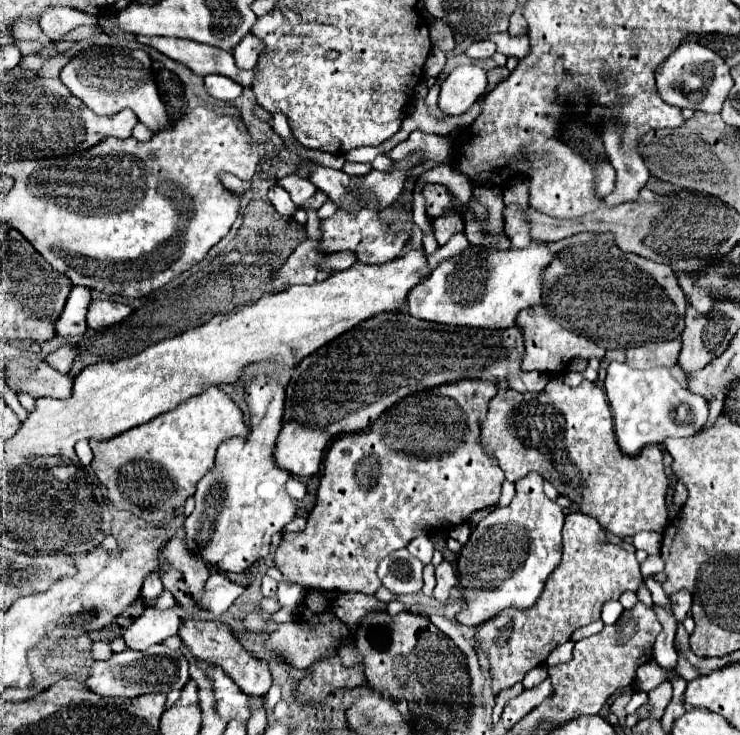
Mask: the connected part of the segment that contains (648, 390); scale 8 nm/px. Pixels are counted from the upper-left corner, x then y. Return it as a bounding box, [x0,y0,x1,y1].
[604,361,708,455]

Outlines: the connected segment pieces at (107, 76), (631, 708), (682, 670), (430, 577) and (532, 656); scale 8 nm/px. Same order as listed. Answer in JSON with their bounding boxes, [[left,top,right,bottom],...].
[[60,45,168,131],[626,691,648,715],[676,651,700,681],[422,565,436,595],[474,513,642,695]]

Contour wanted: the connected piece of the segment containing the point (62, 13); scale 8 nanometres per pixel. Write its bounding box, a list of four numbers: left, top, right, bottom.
[38,7,97,41]

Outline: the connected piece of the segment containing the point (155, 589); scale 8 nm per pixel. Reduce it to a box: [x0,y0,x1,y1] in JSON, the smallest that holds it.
[142,575,164,601]

